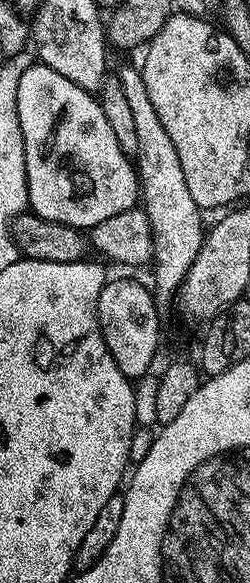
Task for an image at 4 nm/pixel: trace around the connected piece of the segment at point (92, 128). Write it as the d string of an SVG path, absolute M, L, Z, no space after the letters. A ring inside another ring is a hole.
M36 61L31 64L25 73L21 73L21 81L17 81L17 117L21 125L21 137L25 145L25 177L27 178L27 207L37 217L45 217L45 221L57 221L61 225L69 225L80 229L90 229L109 217L117 217L117 213L125 213L125 209L136 206L140 202L139 177L132 160L117 145L117 136L109 121L105 121L105 113L101 109L96 96L90 91L79 88L68 78L63 77L56 70L47 67L44 63Z

